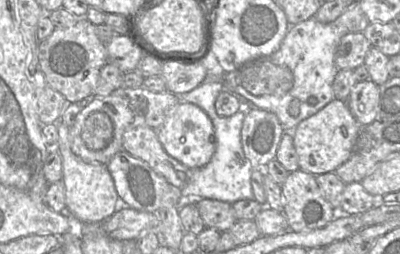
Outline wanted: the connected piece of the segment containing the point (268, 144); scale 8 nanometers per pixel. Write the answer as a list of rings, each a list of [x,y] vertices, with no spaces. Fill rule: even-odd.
[[[247,109],[241,129],[241,143],[253,169],[264,170],[264,167],[276,158],[285,132],[274,113]]]

